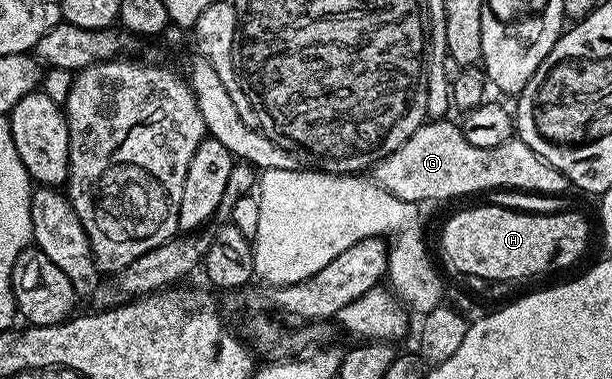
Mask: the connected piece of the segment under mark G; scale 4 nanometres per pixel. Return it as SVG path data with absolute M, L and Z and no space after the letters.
M451 120L428 121L397 152L385 156L373 168L374 181L401 201L416 204L434 198L459 198L482 190L528 190L531 194L559 194L568 189L566 176L553 168L533 148L512 140L497 148L477 148L465 140L462 129Z

